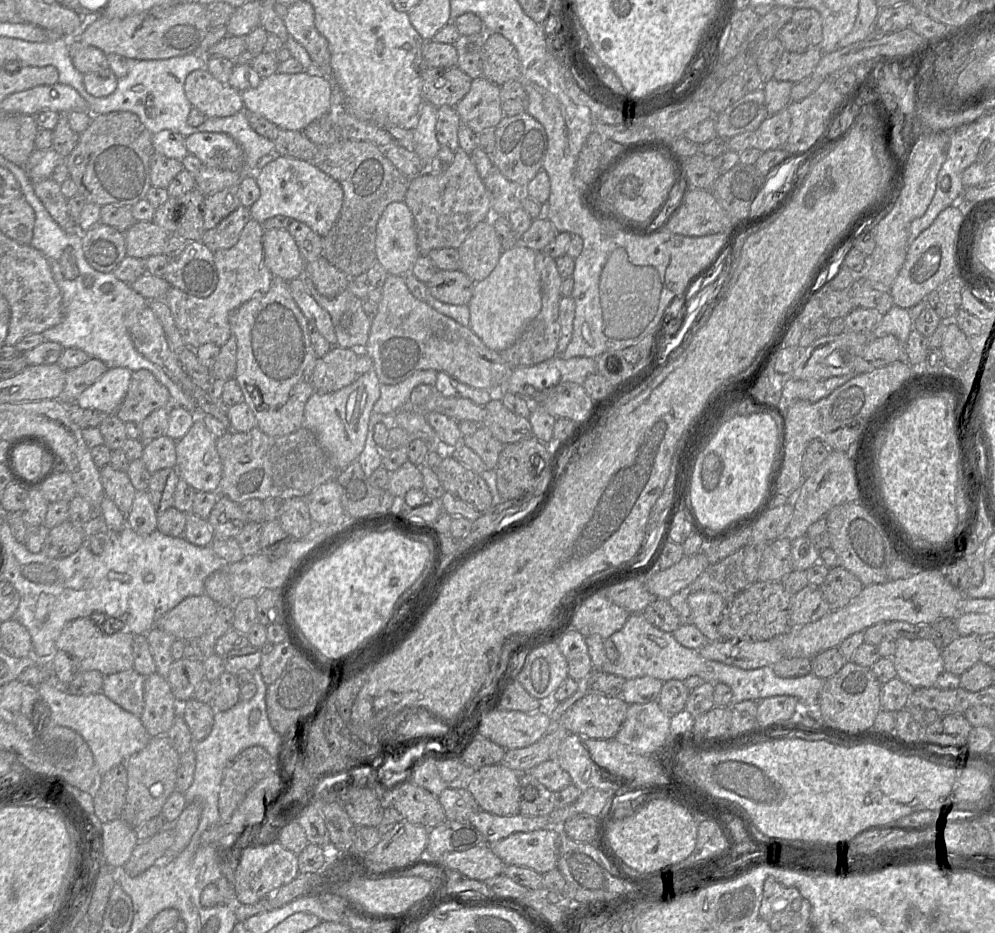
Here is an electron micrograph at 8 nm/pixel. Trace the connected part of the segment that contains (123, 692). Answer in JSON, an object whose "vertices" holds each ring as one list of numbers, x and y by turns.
{"vertices":[[134,669,107,675,103,680,102,693,122,709,141,717,145,678]]}

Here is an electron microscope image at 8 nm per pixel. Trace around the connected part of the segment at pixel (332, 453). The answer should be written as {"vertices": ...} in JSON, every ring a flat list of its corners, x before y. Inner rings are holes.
{"vertices":[[374,367,351,384,331,393,314,391,304,407,302,427,316,435,321,447,337,470,357,460,364,449,373,406,380,396,380,381]]}

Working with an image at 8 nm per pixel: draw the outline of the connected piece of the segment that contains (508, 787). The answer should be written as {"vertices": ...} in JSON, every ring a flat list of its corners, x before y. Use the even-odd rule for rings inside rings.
{"vertices":[[502,763,476,769,467,790,483,811,500,816,519,814,519,773]]}

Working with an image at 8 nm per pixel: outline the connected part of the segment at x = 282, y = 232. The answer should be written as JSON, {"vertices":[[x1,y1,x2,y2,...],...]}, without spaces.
{"vertices":[[287,229,265,230,263,252,265,264,275,278,289,282,304,276,306,261]]}

